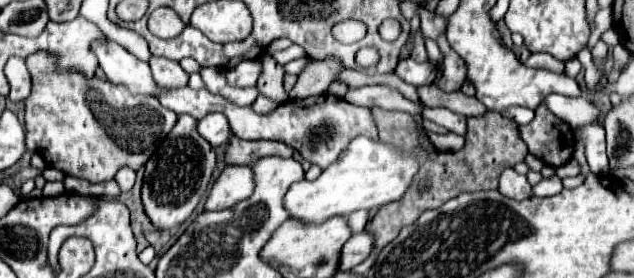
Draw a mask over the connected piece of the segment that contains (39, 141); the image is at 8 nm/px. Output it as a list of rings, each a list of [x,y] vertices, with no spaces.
[[[43,51],[31,55],[31,59],[27,59],[27,67],[33,77],[31,95],[25,99],[27,149],[31,153],[39,153],[47,165],[63,171],[65,175],[99,183],[113,179],[121,167],[139,169],[177,123],[177,113],[163,107],[155,97],[131,95],[125,87],[97,77],[87,79],[77,71],[59,71],[55,57],[43,55]]]

